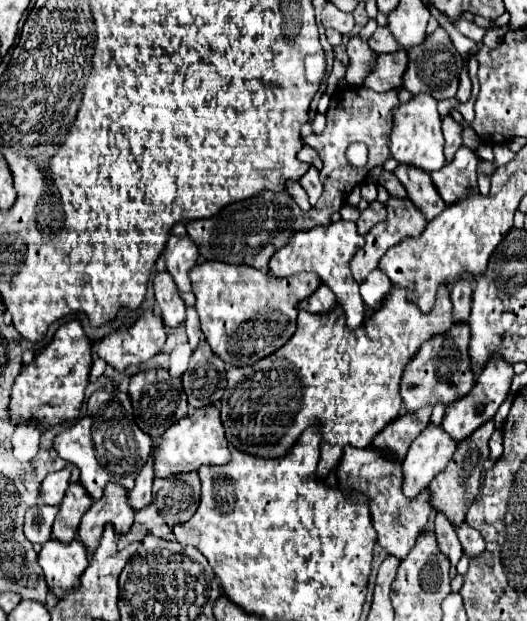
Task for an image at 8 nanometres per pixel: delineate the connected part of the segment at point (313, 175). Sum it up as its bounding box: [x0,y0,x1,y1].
[299,166,323,206]

